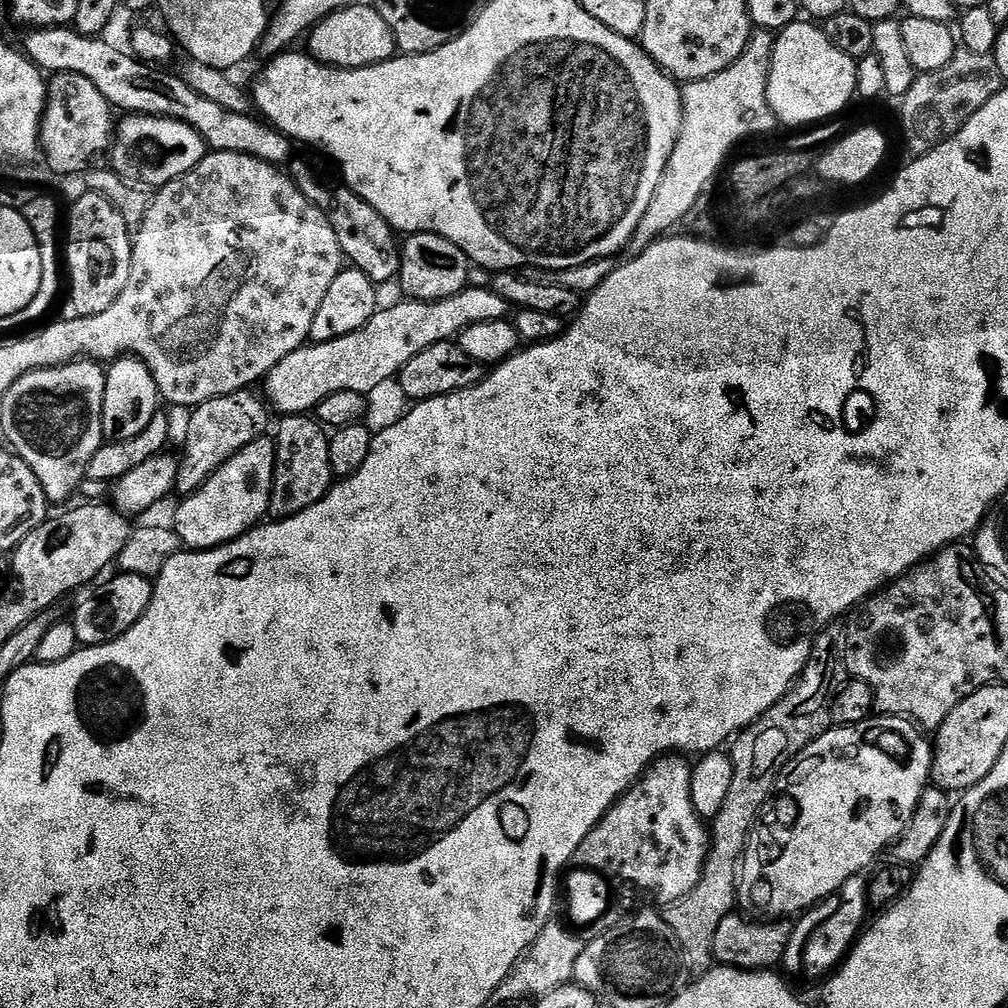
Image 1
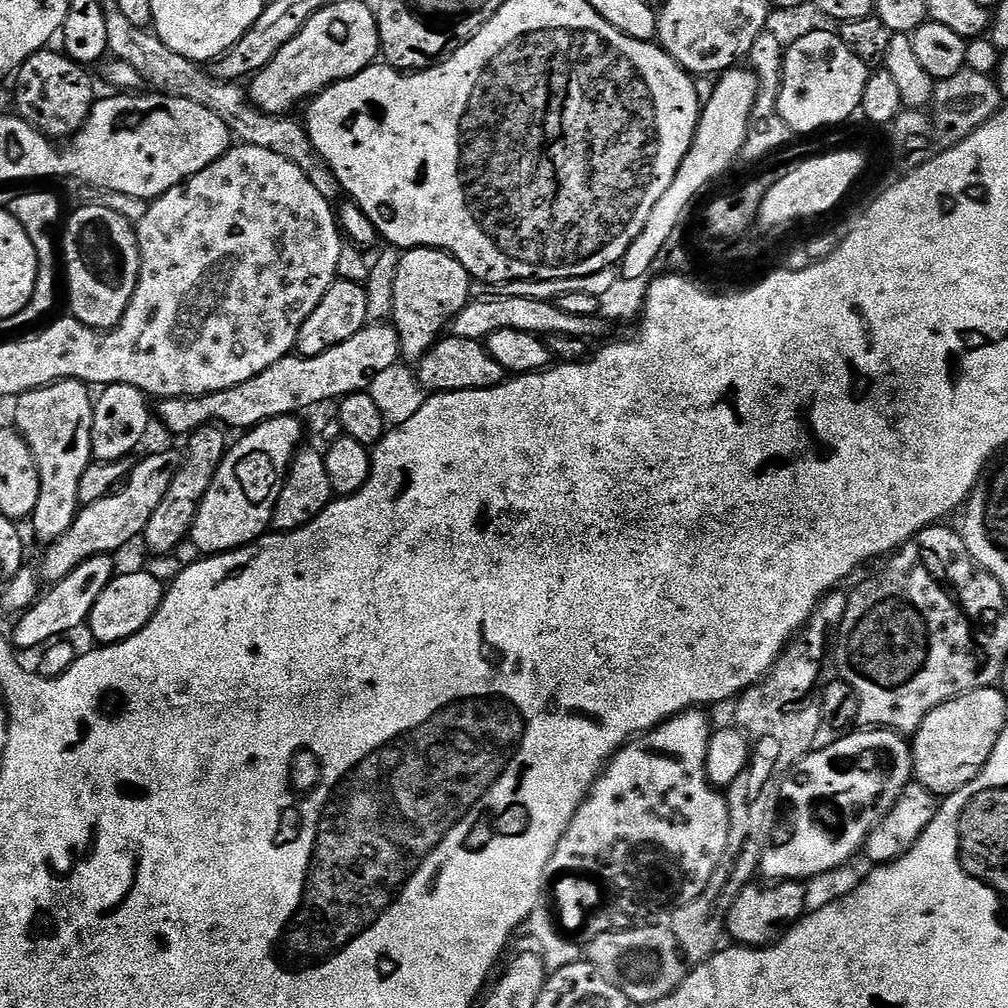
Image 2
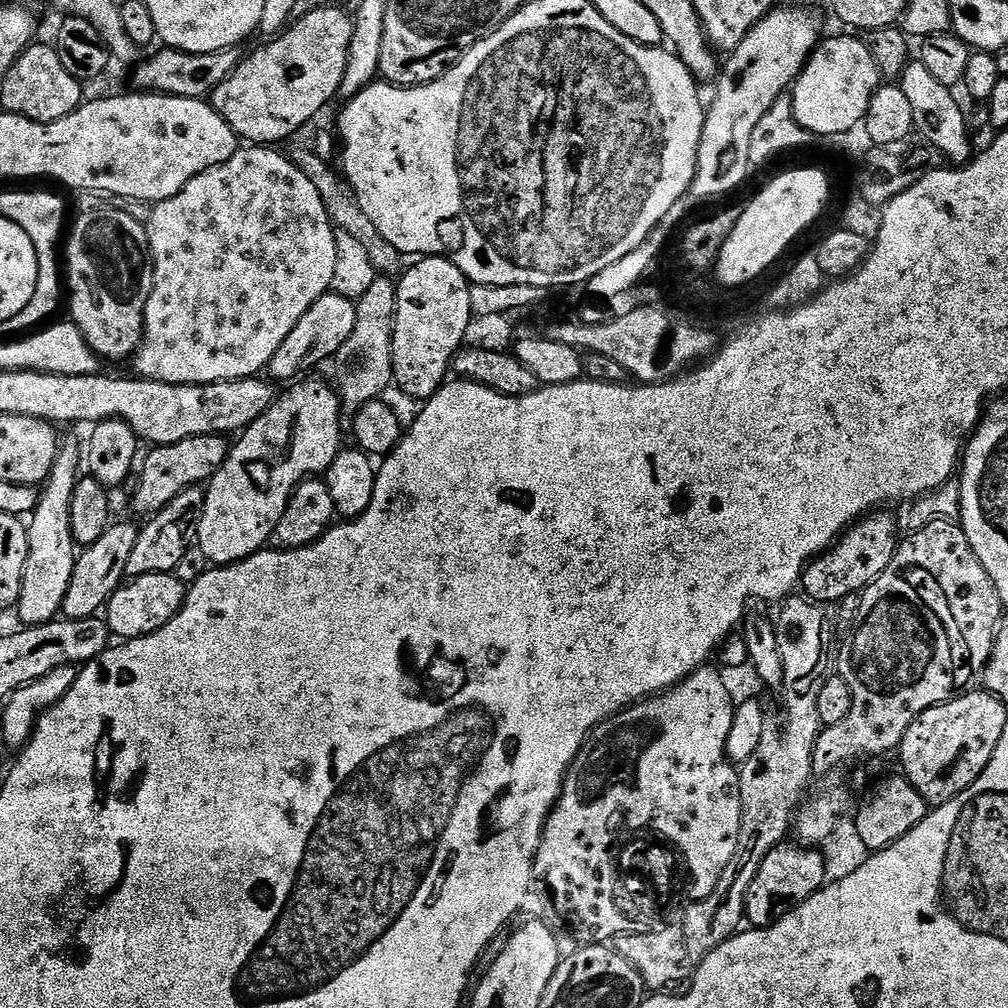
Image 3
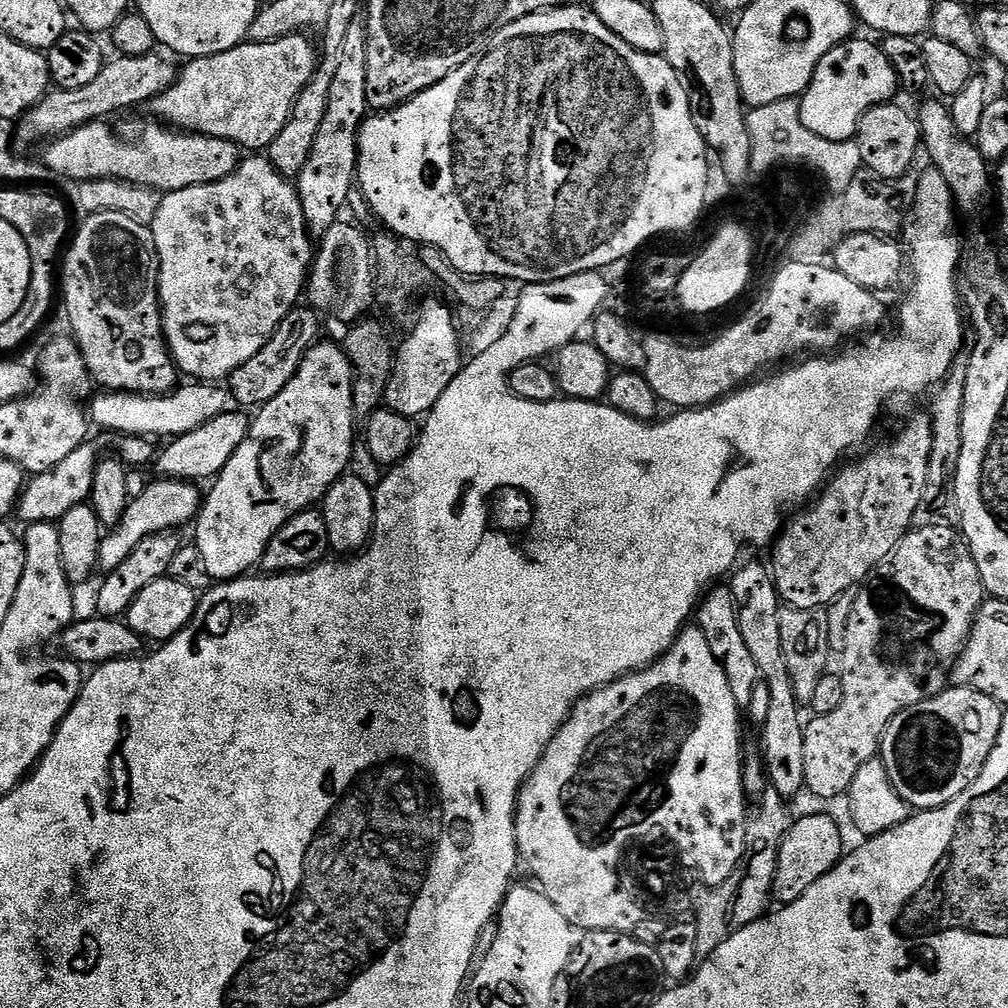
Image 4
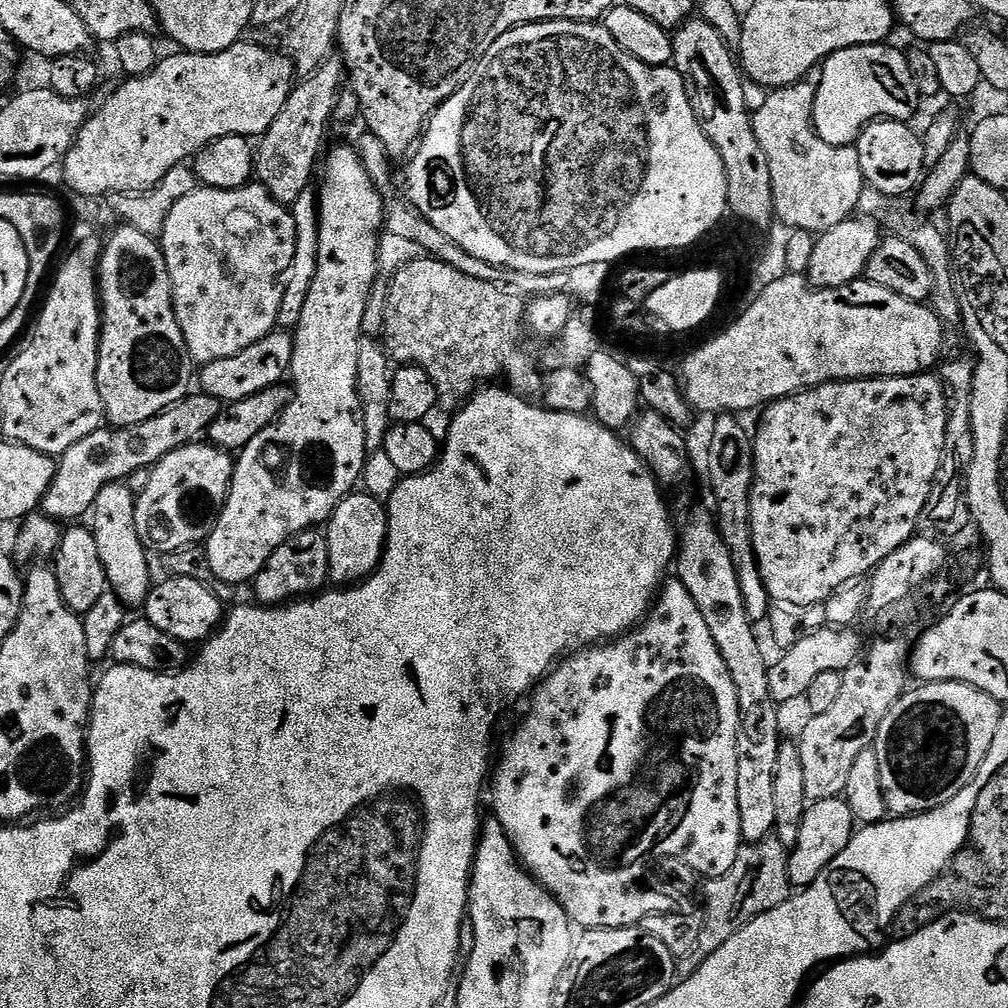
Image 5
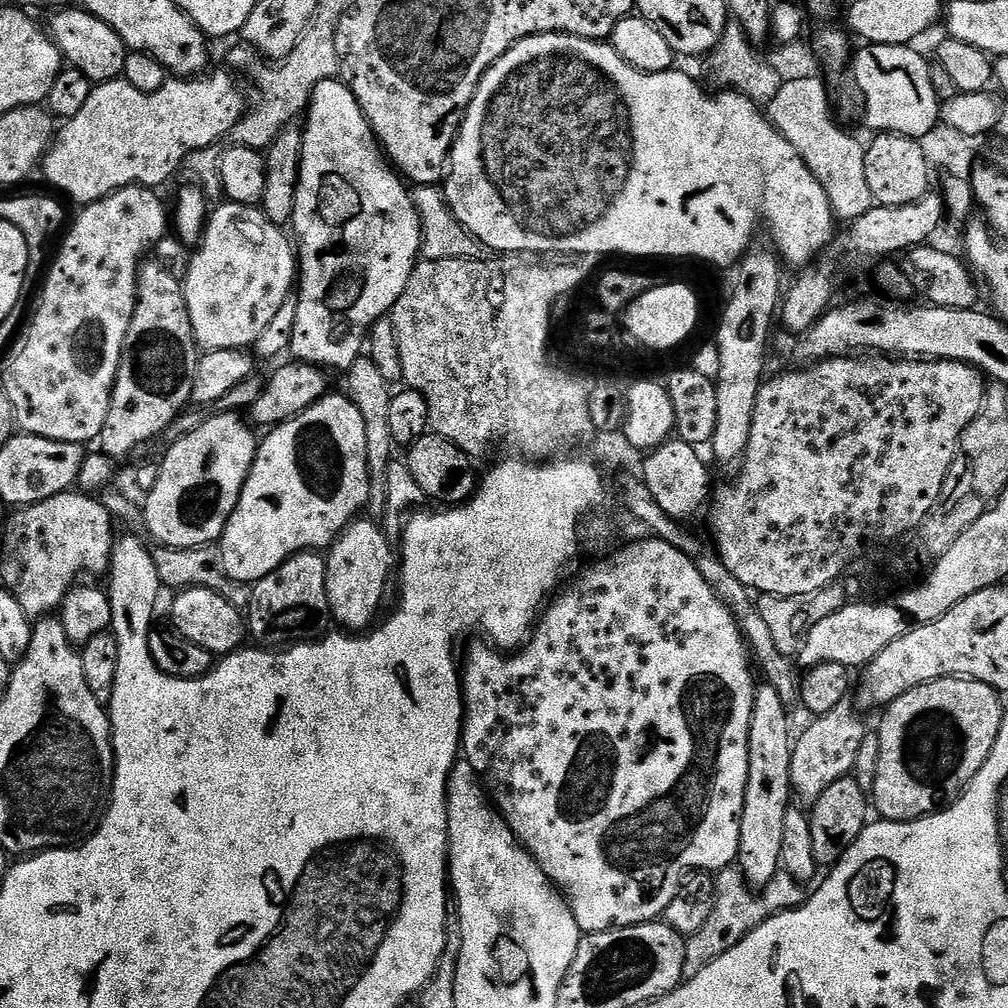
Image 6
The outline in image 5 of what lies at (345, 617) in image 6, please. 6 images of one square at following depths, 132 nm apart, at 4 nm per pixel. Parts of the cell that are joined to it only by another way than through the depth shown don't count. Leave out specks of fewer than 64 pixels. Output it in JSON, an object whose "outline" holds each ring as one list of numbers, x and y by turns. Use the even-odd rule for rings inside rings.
{"outline":[[364,490,353,491,334,510,326,525,326,535,331,583,336,586,351,586,367,580,384,556,388,537,388,509,385,501,369,496]]}

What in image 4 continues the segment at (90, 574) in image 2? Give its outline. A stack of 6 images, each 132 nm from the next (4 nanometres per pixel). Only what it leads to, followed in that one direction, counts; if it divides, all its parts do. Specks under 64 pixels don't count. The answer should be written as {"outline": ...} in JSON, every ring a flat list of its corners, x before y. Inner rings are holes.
{"outline":[[156,478,148,485,148,489,140,498,128,501,128,509,120,516,120,521,111,529,112,532,103,537,100,542,99,567,105,573,110,573,126,559,142,542,142,538,153,536,159,532,180,530,183,524,191,525,200,515,202,492,199,492,195,483,186,480,169,480]]}

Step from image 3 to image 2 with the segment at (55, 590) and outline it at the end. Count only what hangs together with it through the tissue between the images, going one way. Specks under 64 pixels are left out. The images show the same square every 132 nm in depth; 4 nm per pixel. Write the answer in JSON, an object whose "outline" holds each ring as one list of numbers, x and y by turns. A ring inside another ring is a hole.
{"outline":[[58,380,45,388,24,392,15,401,14,427,30,446,40,475,38,506,34,506,30,525,43,542,62,538,76,520,82,505,78,498,78,481,86,474,92,459,92,423,94,396,89,385,80,380]]}

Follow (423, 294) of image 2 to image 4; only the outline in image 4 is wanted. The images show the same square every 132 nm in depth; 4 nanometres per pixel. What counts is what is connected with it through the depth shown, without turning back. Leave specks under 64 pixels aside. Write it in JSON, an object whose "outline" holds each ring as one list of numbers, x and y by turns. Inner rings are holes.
{"outline":[[432,300,425,306,420,321,412,328,412,333,401,344,399,341,398,347,395,349,392,373,386,386,384,404,390,411,397,412,400,416,409,418,427,417,428,413,432,411,432,407,438,402,438,398,442,398,442,394,446,394,446,386,450,386,450,382,454,382,454,378,460,373,461,367,460,332,456,329,456,320,452,317,451,310,442,301]]}

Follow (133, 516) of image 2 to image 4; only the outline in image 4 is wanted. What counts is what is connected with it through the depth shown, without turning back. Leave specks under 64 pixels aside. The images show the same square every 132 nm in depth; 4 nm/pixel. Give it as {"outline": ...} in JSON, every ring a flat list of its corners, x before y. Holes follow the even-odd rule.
{"outline":[[229,410,218,414,218,418,210,418,206,426,198,426,198,430,190,430,190,434,169,439,164,449,159,449,154,460,154,468,157,468,161,477,169,480,186,480,189,482,211,481,219,476,221,470,234,458,234,450,242,446,248,437,249,417,243,411]]}

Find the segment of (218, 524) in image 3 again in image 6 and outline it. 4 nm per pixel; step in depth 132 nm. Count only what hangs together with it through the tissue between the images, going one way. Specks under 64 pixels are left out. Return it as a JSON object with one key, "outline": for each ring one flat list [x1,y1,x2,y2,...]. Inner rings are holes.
{"outline":[[339,78,324,80,317,86,312,95,312,102,308,105,302,127,304,137,302,138,302,158,300,159,300,181,290,225,291,231,293,233,296,231,300,235,300,244,298,240,298,295,300,301,298,302,298,318,294,318,294,334,290,352,291,355,296,355,293,356,296,358,320,358,316,356,355,358,361,355,366,344,366,337,372,331,372,327,391,313,398,298,402,298,402,290,406,290,406,282,410,282,410,274,416,269,418,257,421,255,420,218,412,201,409,185,386,163,384,149,380,147,380,141,373,136,372,127,368,124,366,114,362,114,362,106,358,106,354,94,343,80],[326,395,317,404,311,404,305,412,299,412,291,420,285,422,285,424,276,425,265,436,268,437,265,440,263,437,259,441,256,450,256,461,253,462,250,474,246,478,244,489,238,498,238,506,234,510,234,514,230,514,230,522,226,526,224,535,218,541,220,557,228,577,236,581,237,584,249,586,257,584,262,578,266,578,266,574,278,570,278,566,282,566,282,562,286,562,289,558,295,556,297,552,324,550,331,546,340,537,344,527,352,523,353,520,357,519,365,511,368,495,370,494,368,459,366,458,366,422,362,422,362,414,358,414,358,406,354,406,347,395]]}

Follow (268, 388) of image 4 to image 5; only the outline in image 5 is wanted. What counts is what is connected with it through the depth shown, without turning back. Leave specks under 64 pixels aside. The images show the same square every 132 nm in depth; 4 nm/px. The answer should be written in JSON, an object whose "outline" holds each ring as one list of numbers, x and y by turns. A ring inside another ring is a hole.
{"outline":[[273,330,265,340,254,342,254,346,246,346,242,354,234,354,230,358,218,358,203,365,198,372,199,391,218,398,225,405,230,405,242,398,250,398,250,394,258,394,270,386,285,383,292,366,293,339,291,331]]}

